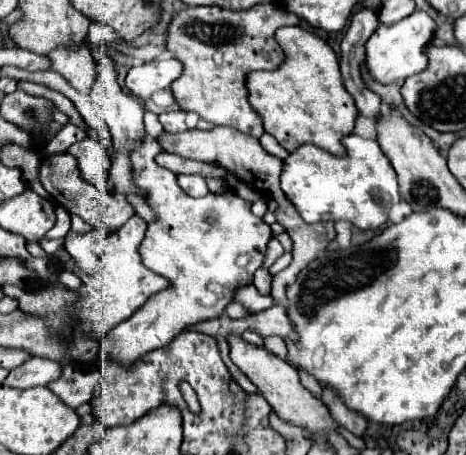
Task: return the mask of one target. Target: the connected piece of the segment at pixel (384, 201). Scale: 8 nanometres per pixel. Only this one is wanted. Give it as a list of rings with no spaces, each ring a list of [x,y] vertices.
[[[347,134],[341,142],[347,150],[341,158],[317,148],[315,144],[299,146],[283,162],[281,190],[305,222],[349,220],[361,230],[379,228],[385,224],[389,208],[401,200],[395,170],[375,140]]]

